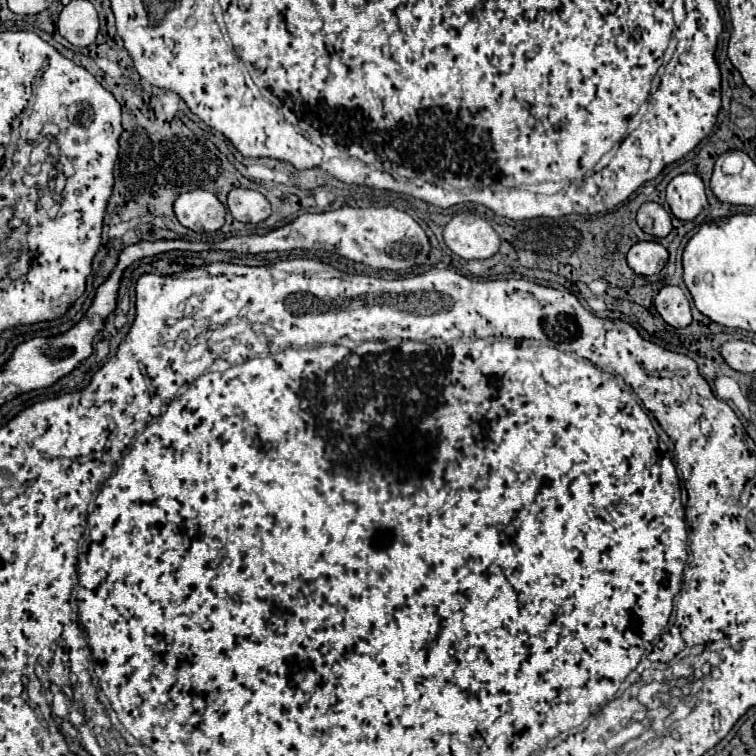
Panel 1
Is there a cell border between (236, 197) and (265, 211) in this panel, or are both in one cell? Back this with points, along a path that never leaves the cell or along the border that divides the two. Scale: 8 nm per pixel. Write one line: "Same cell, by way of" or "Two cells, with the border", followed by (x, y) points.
Same cell, by way of (254, 209)

